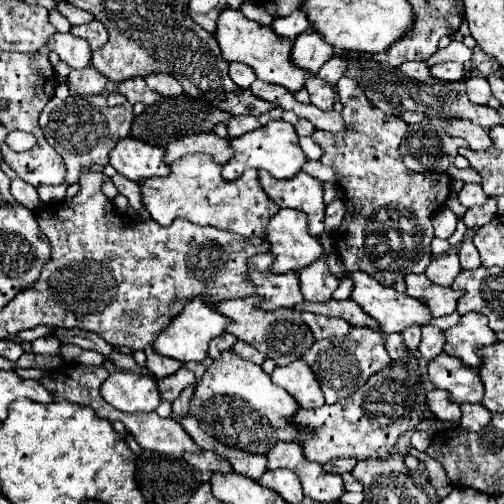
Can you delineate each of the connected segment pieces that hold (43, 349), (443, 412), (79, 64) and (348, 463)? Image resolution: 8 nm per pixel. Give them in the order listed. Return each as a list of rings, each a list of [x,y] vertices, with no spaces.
[[[52,335],[40,337],[40,339],[32,341],[32,353],[34,355],[56,355],[58,349],[60,349],[60,345],[62,343],[56,337],[52,337]]]
[[[432,389],[430,393],[426,393],[428,399],[428,409],[434,413],[436,419],[440,421],[460,421],[460,405],[448,401],[448,393],[440,391],[440,389]]]
[[[54,33],[50,37],[48,49],[56,51],[62,61],[66,61],[72,69],[82,69],[84,65],[90,65],[92,51],[86,39],[74,37],[72,33]]]
[[[338,457],[338,459],[332,459],[330,463],[326,463],[326,469],[330,473],[344,473],[344,471],[352,471],[356,465],[356,459],[354,457]]]

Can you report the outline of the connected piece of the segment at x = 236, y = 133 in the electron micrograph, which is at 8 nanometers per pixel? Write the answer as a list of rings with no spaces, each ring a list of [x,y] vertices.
[[[236,115],[226,125],[228,125],[228,137],[240,137],[240,135],[260,127],[258,119],[252,115]]]

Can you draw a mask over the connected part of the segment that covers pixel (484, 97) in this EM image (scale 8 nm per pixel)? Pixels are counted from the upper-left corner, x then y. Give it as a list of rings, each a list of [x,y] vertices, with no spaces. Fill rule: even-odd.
[[[468,77],[464,83],[466,83],[466,93],[468,93],[472,103],[478,103],[478,105],[488,103],[488,97],[490,97],[488,79],[484,79],[484,77]]]

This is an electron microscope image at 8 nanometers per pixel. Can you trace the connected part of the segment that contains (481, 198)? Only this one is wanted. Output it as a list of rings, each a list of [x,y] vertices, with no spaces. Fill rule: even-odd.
[[[466,183],[462,187],[462,191],[458,193],[458,199],[464,207],[474,207],[474,205],[482,205],[486,201],[486,195],[482,191],[482,185],[480,183]]]

